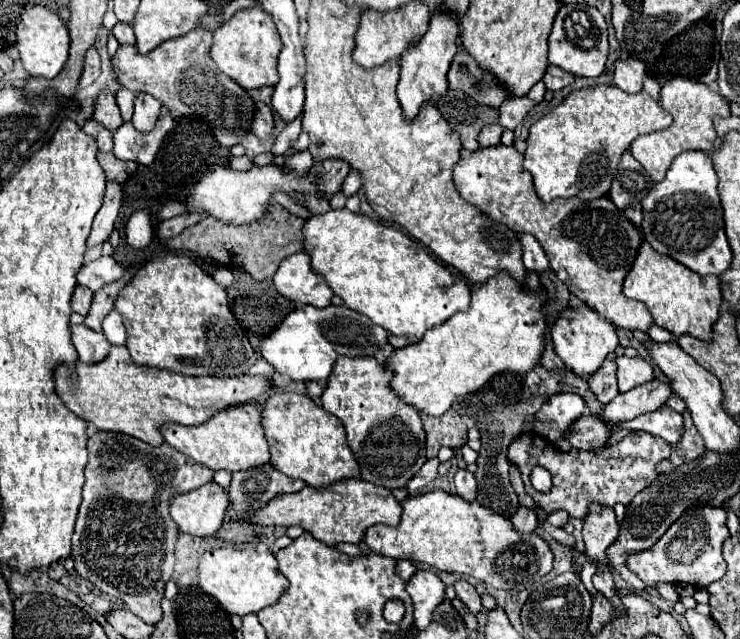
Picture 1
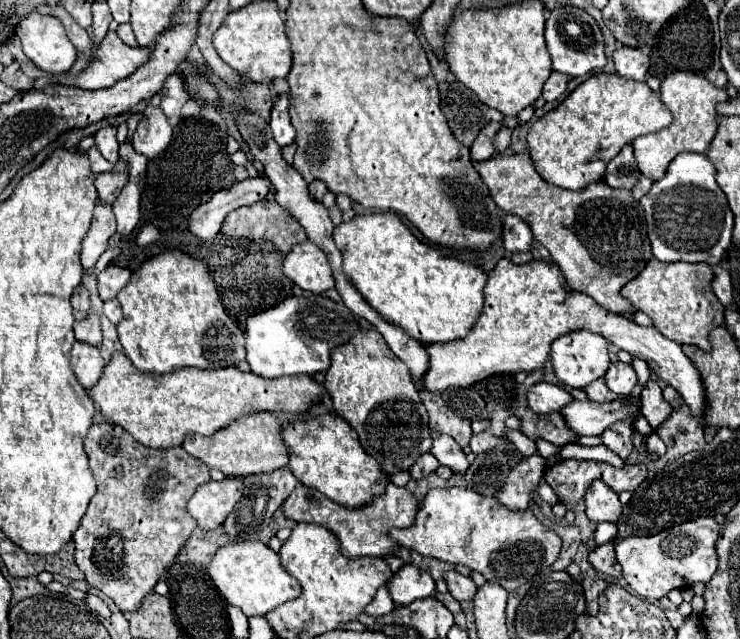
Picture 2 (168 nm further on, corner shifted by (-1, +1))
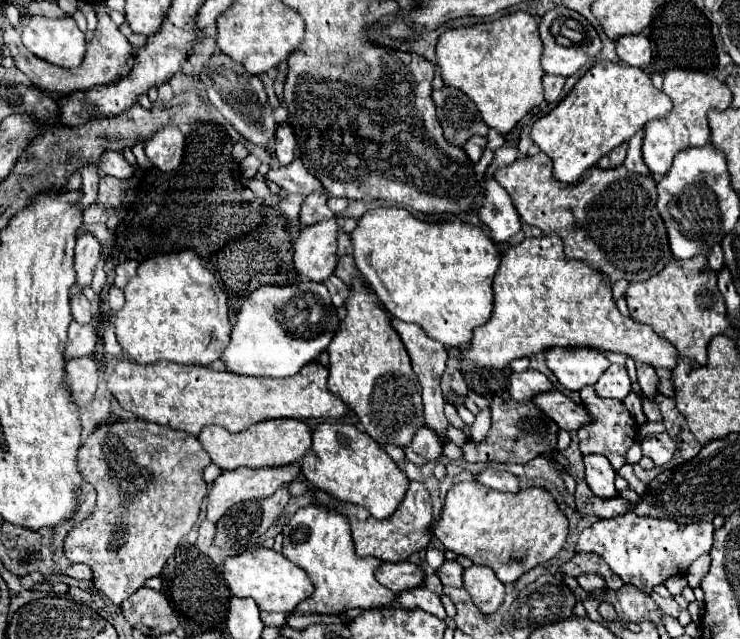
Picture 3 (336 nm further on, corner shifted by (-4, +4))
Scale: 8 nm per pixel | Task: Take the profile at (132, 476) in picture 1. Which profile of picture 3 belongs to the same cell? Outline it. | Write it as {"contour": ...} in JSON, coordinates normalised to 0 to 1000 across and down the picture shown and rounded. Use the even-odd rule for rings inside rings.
{"contour":[[[188,656],[131,668],[104,712],[104,734],[109,746],[131,768],[131,790],[115,815],[91,834],[85,853],[88,872],[96,881],[107,878],[120,884],[128,922],[142,928],[155,947],[164,947],[174,931],[193,919],[199,906],[218,897],[236,859],[257,853],[257,833],[266,833],[272,789],[280,775],[280,756],[272,746],[280,728],[282,712],[272,706],[269,687],[250,674]]]}

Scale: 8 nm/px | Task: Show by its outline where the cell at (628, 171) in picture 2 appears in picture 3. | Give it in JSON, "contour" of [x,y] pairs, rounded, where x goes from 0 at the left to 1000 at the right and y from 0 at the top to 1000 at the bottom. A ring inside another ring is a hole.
{"contour":[[[839,224],[836,230],[831,230],[826,239],[820,239],[818,246],[812,246],[807,252],[807,261],[812,264],[823,264],[823,261],[836,261],[845,252],[845,239],[847,239],[847,224]]]}

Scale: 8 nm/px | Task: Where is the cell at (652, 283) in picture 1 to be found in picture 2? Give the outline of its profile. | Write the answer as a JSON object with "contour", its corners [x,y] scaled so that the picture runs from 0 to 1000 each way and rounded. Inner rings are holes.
{"contour":[[[878,404],[873,419],[841,451],[841,463],[876,491],[900,529],[908,529],[916,538],[938,538],[949,548],[959,548],[959,516],[978,507],[978,479],[962,457],[962,435],[965,426],[954,413],[892,410],[889,404]]]}

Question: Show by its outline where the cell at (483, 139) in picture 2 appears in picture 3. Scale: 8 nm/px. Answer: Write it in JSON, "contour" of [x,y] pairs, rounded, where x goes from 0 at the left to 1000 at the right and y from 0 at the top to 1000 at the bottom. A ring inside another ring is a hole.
{"contour":[[[642,211],[639,218],[634,218],[634,224],[628,224],[626,236],[628,236],[628,243],[634,246],[634,252],[642,258],[642,255],[647,252],[647,246],[650,246],[650,239],[653,239],[655,230],[658,230],[658,218]]]}

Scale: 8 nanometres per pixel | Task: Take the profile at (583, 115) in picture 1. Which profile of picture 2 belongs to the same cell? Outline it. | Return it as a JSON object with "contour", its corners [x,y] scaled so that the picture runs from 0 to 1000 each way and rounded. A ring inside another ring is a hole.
{"contour":[[[803,116],[786,128],[762,160],[722,191],[714,207],[714,232],[724,269],[746,291],[784,300],[797,285],[816,282],[822,254],[857,216],[905,197],[908,178],[892,150],[870,128],[835,122],[835,116]]]}

